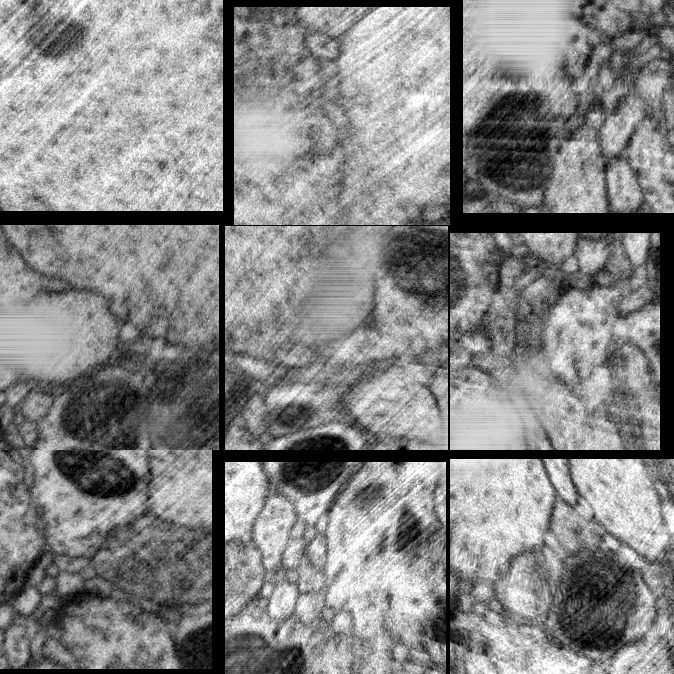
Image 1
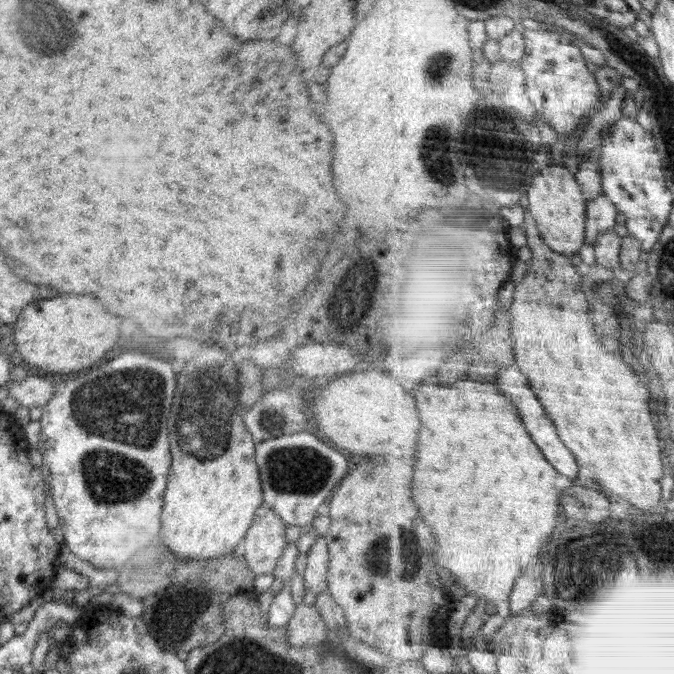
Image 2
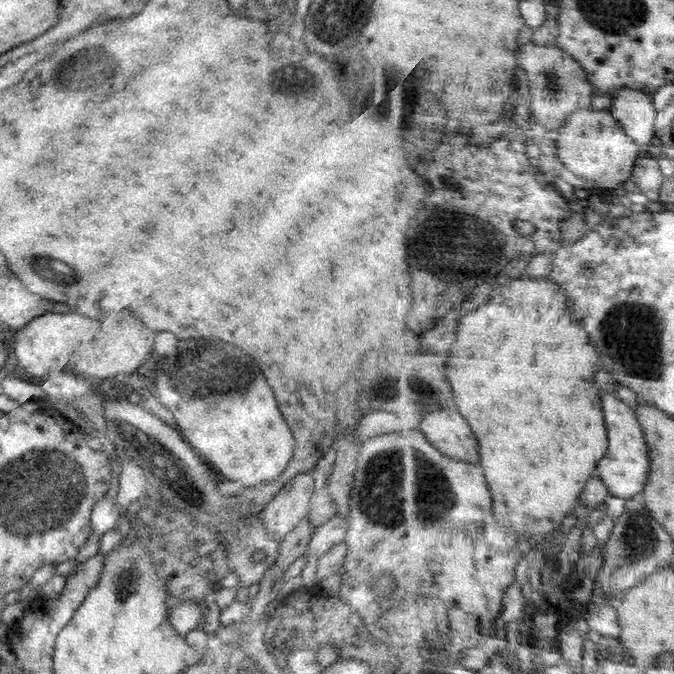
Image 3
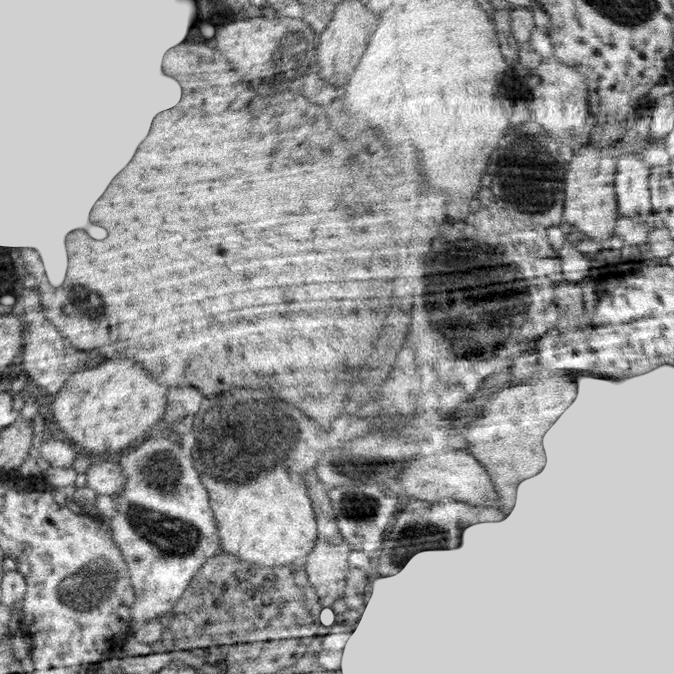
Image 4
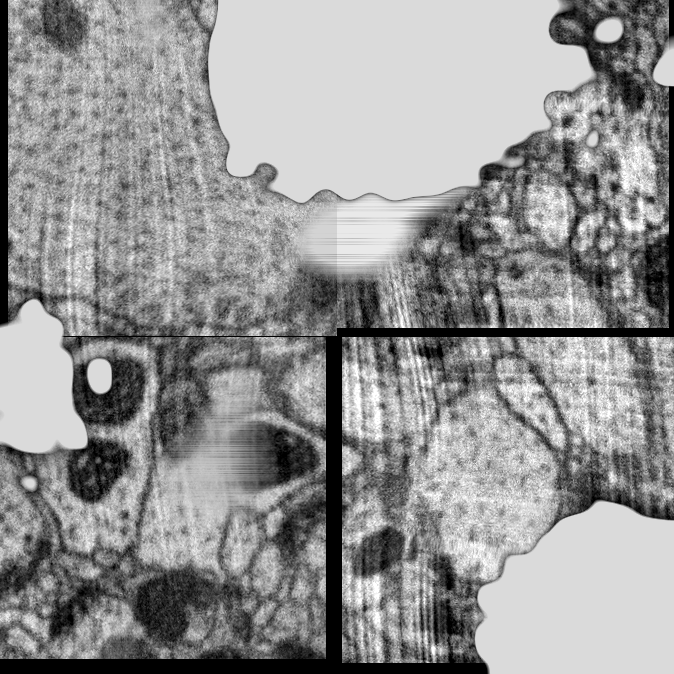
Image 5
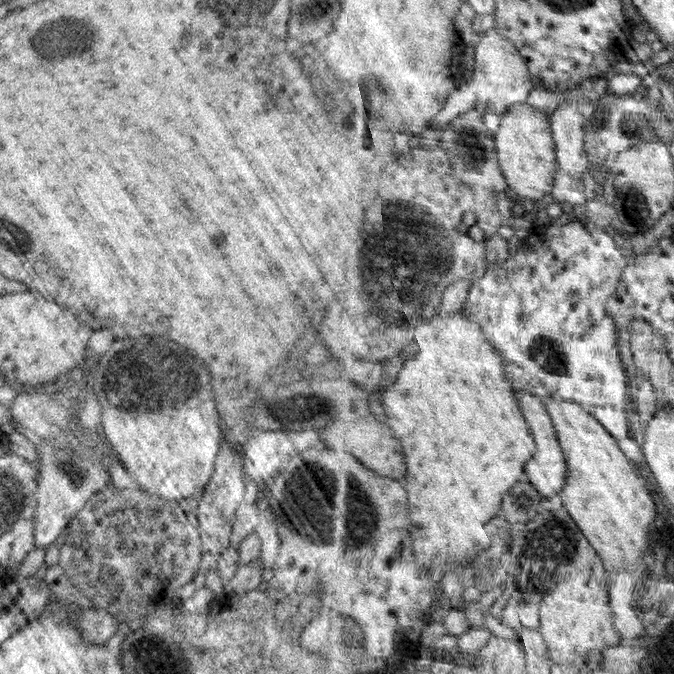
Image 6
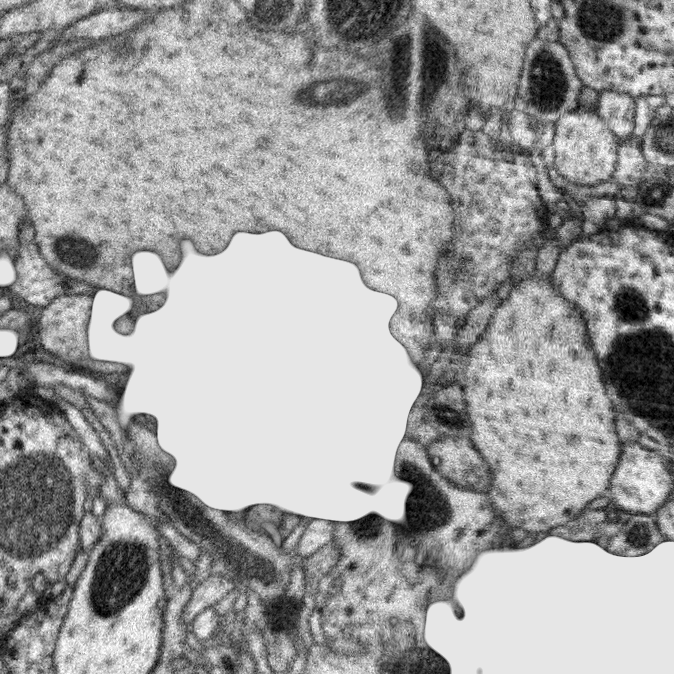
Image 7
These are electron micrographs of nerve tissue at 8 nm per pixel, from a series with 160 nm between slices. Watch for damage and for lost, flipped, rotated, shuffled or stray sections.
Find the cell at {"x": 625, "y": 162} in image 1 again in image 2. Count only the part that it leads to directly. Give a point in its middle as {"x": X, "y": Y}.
{"x": 603, "y": 214}

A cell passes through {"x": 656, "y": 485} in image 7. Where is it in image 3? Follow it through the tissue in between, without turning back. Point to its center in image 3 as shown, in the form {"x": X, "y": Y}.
{"x": 627, "y": 471}

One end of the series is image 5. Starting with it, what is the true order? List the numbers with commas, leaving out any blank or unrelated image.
5, 2, 1, 4, 6, 3, 7

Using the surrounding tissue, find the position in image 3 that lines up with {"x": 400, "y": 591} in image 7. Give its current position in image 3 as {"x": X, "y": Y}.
{"x": 433, "y": 575}

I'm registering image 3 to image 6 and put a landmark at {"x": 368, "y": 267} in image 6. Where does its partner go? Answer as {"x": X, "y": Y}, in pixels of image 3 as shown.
{"x": 407, "y": 244}

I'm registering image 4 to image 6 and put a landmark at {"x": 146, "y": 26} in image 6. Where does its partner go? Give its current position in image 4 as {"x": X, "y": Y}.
{"x": 188, "y": 102}

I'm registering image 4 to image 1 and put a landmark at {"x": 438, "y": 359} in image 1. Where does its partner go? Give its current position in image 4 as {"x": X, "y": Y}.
{"x": 470, "y": 407}

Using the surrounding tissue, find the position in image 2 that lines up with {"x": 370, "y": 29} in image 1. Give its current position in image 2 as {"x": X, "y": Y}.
{"x": 364, "y": 24}

